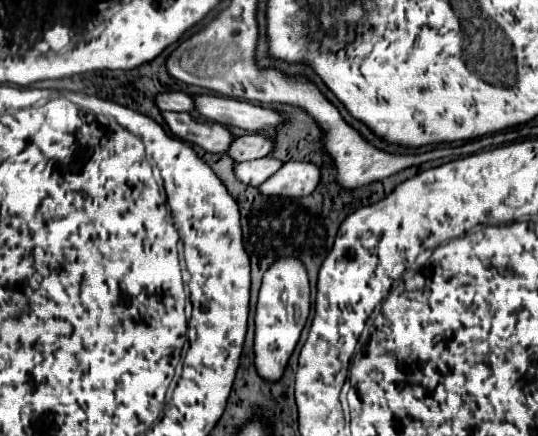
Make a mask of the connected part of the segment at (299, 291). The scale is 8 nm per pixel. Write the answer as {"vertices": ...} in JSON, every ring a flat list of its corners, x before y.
{"vertices":[[281,257,263,275,259,303,255,313,255,369,265,381,279,381,287,361,301,337,311,311,311,285,305,265,297,257]]}

